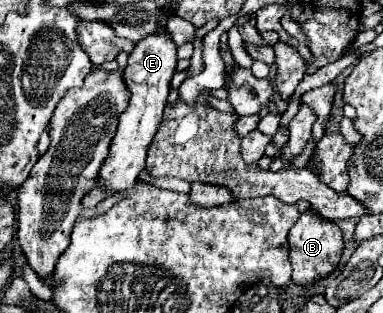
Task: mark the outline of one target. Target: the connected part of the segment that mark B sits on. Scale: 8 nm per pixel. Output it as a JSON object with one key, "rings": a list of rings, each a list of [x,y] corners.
{"rings":[[[307,210],[299,216],[289,232],[289,260],[293,264],[293,282],[297,286],[309,286],[329,276],[339,264],[343,252],[343,232],[333,220],[325,220],[315,210]]]}

